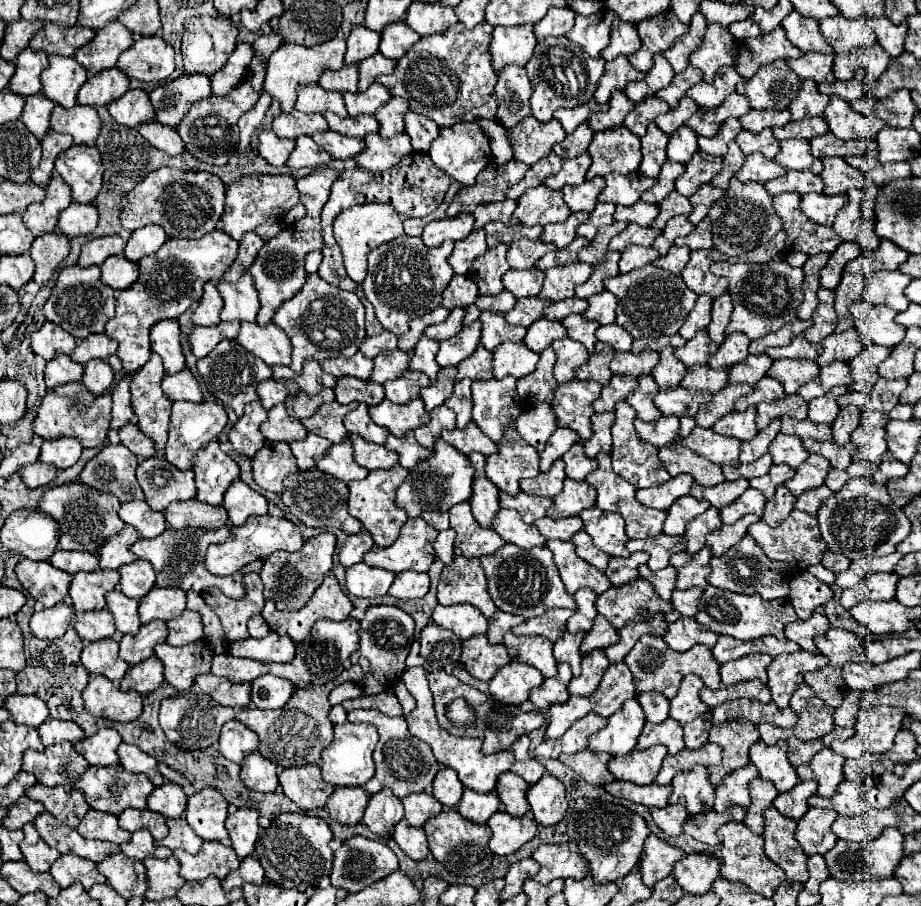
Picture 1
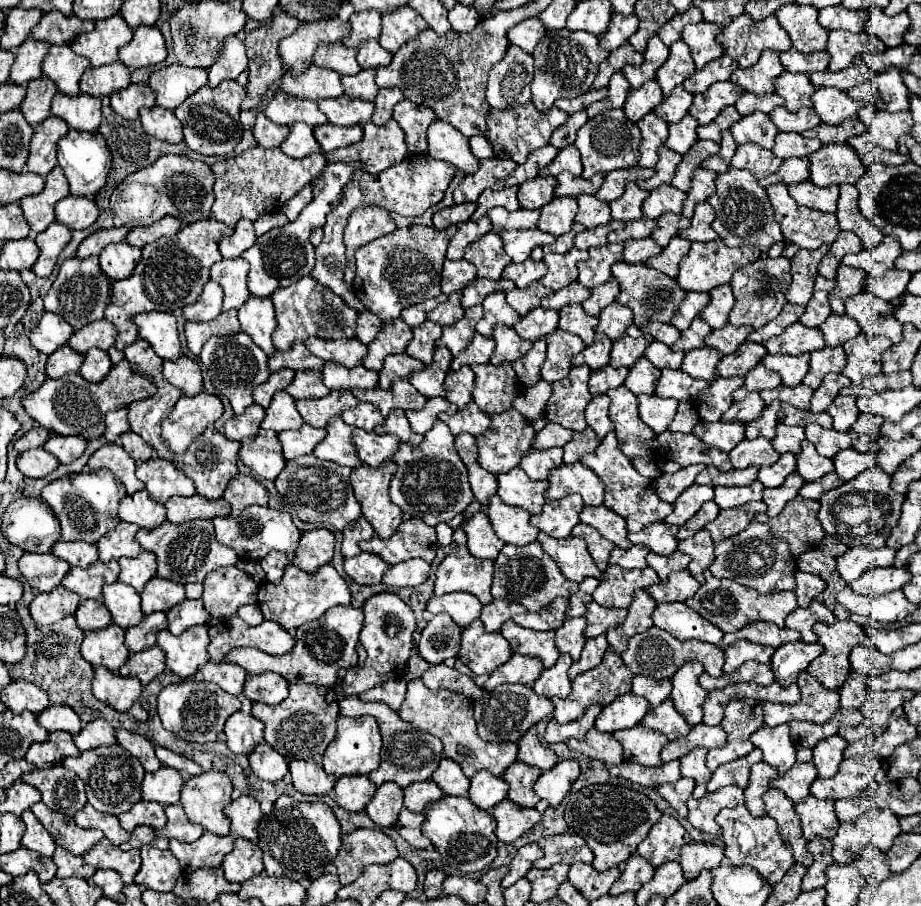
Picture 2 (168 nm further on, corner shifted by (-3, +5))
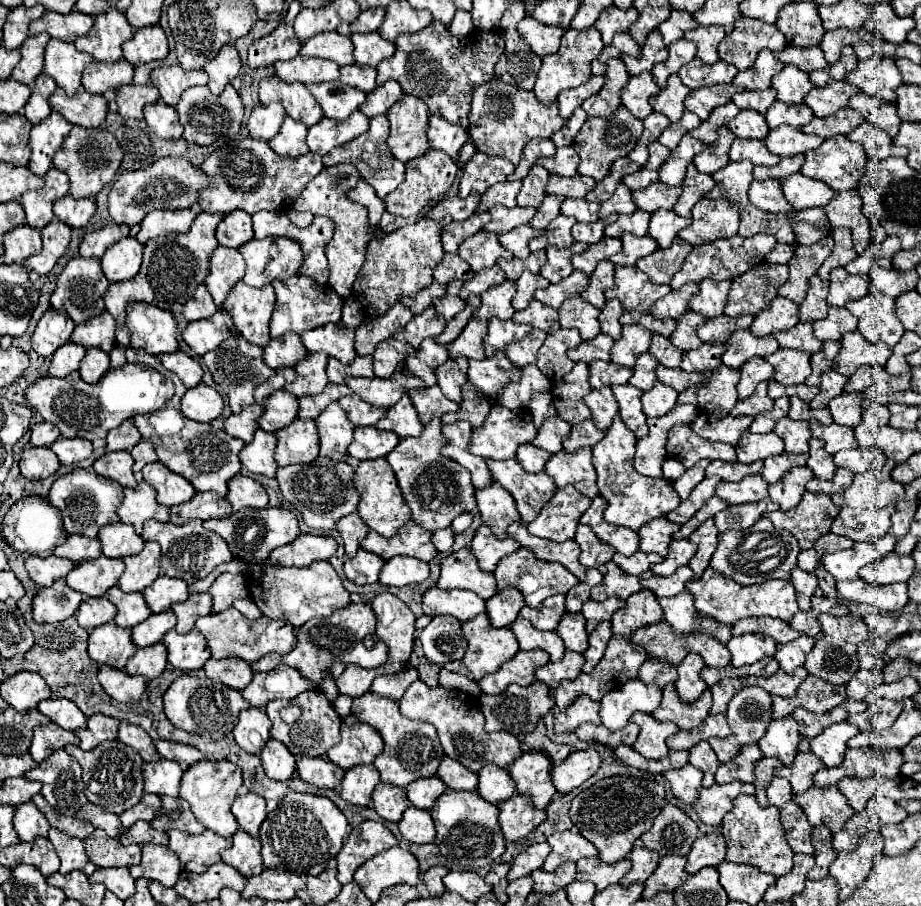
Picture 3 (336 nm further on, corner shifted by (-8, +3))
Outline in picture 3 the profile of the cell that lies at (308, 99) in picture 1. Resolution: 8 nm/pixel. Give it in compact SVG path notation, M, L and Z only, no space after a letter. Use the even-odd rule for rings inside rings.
M297 55L291 61L275 63L275 73L287 83L325 83L339 79L339 65L329 59L319 57L301 57Z

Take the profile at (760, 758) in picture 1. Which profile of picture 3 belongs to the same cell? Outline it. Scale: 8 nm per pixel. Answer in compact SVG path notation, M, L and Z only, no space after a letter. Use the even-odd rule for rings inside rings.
M783 717L769 723L767 733L759 739L759 747L765 757L777 757L783 765L789 765L799 751L799 741L801 735L797 721L793 717Z

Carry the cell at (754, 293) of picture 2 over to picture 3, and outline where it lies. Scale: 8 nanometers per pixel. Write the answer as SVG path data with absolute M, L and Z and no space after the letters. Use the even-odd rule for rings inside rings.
M761 263L731 281L725 315L757 315L777 297L777 289L789 279L787 265Z

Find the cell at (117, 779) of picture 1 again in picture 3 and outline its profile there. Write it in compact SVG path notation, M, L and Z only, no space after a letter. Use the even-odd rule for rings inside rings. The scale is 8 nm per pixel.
M105 741L97 745L91 751L83 751L79 747L67 747L67 753L77 759L77 763L83 769L85 777L85 797L93 803L99 805L101 809L121 815L123 811L131 809L135 803L141 801L143 797L143 759L133 751L129 745L121 741Z

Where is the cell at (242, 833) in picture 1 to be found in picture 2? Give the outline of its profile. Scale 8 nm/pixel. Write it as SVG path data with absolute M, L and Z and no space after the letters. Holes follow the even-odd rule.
M242 795L238 799L232 799L224 809L224 815L230 819L230 831L234 837L242 837L250 841L256 839L256 827L260 823L262 811L260 811L260 803L254 797Z

